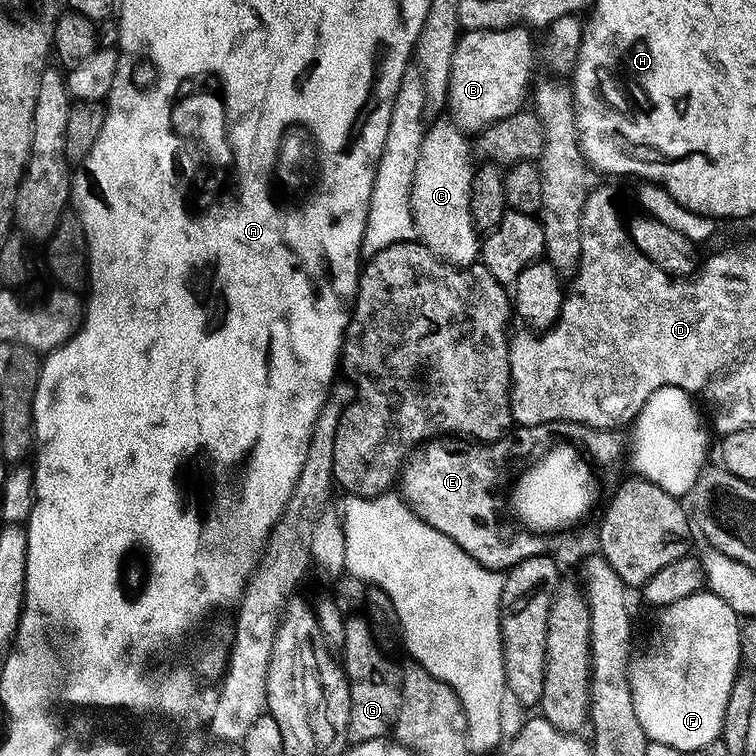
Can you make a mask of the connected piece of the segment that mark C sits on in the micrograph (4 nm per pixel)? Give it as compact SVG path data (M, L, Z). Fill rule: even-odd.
M450 118L433 119L427 125L418 150L418 166L414 166L412 183L412 213L416 218L416 233L430 251L448 264L467 266L477 263L481 241L472 220L470 182L474 171L474 152L470 140Z

